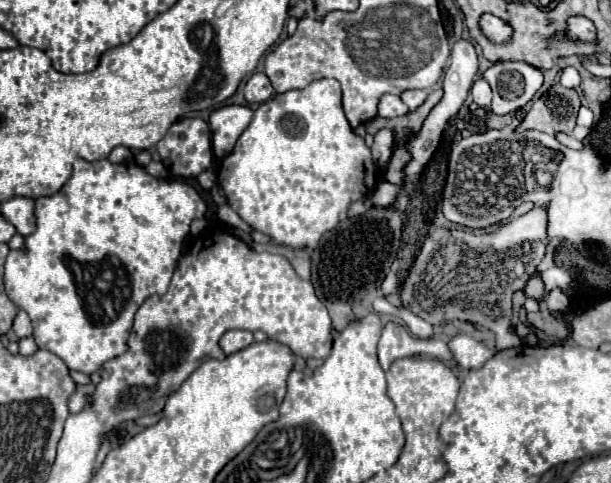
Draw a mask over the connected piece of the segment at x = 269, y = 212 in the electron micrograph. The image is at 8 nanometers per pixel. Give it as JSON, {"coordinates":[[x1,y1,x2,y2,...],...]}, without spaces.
{"coordinates":[[318,79,318,81,312,81,308,87,304,89,294,89,294,91,286,91,282,95,276,95,272,99,268,99,268,103,262,103,256,111,254,111,254,117,252,117,252,123,248,125,248,129,240,135,234,151,224,159,221,163,220,170,218,172,218,181,228,197,228,205,240,215,242,221,246,221,250,227,254,227,256,231,262,231,266,235,272,237,272,243,282,243,282,245,288,245,288,247,306,247,306,249,312,249,318,245,320,237,326,233,326,231,332,231,344,217,346,217,346,211,348,211,348,205,352,201,358,201,360,197,364,197,366,193,374,191,374,185,376,185,376,165,372,161,372,155,370,155,370,149,366,147,364,139,358,137,344,111,342,111,342,93,340,93,340,83,336,83,336,79]]}

